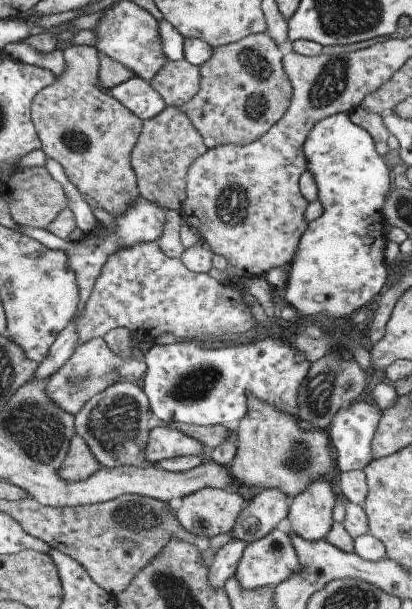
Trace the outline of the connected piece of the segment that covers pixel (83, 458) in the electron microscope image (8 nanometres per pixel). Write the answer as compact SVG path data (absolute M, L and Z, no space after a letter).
M74 434L70 439L64 460L62 461L57 475L66 482L84 481L89 480L91 474L100 467L101 464L92 456L92 453L83 438L80 438L78 434Z

